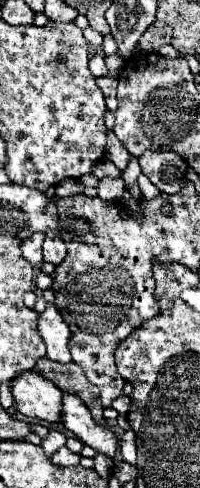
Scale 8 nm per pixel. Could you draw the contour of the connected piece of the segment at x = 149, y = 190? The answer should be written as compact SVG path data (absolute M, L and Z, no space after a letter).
M142 173L138 177L137 183L146 199L153 199L155 196L158 196L161 193L159 192L159 189L151 183L149 178Z

